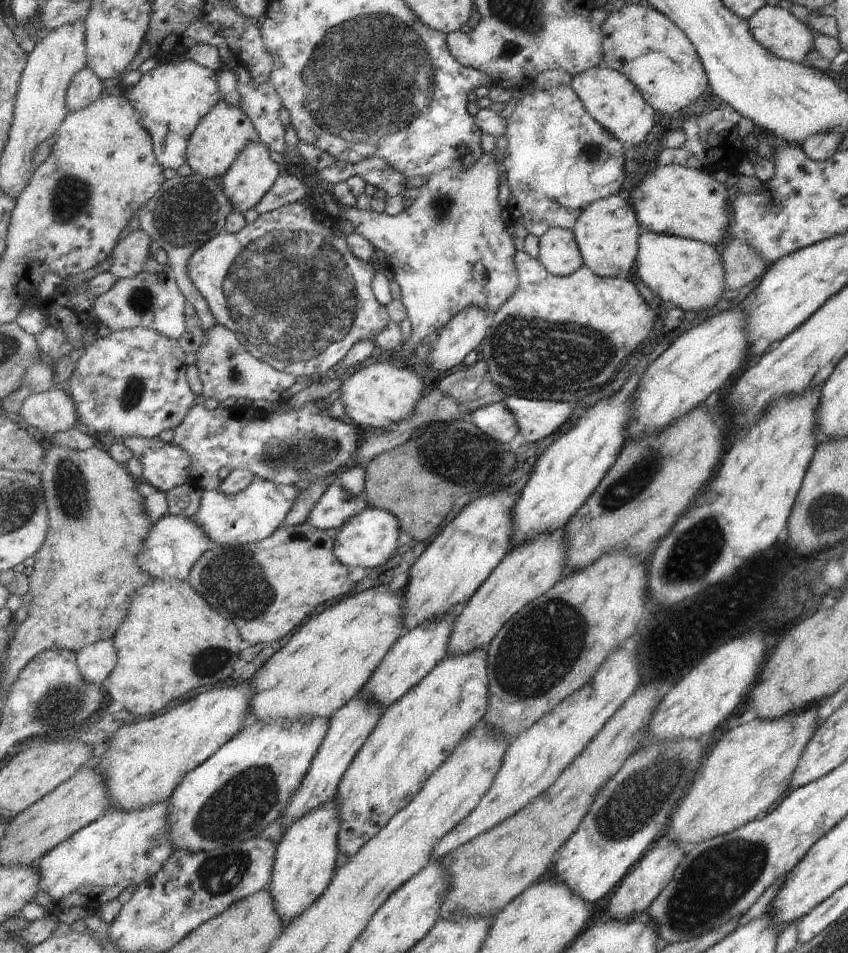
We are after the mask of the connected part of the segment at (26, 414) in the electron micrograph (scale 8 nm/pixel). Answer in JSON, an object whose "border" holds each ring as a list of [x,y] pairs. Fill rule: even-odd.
{"border":[[[53,389],[41,394],[28,394],[25,400],[18,402],[17,411],[32,427],[39,428],[45,435],[68,431],[81,425],[80,416],[67,389]]]}

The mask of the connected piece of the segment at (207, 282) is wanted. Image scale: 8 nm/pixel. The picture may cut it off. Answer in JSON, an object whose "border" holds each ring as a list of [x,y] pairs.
{"border":[[[310,201],[288,204],[273,212],[262,214],[256,221],[247,223],[247,226],[241,232],[237,232],[237,234],[231,234],[225,230],[219,236],[215,236],[213,240],[207,242],[203,248],[199,248],[191,256],[189,266],[187,266],[189,278],[193,280],[199,292],[206,298],[211,314],[215,316],[217,324],[226,326],[229,330],[238,333],[241,341],[246,345],[246,349],[251,351],[251,354],[259,358],[279,360],[279,362],[275,362],[275,366],[283,366],[283,370],[287,370],[287,374],[295,374],[300,379],[313,378],[313,374],[327,372],[335,364],[342,362],[351,352],[351,349],[356,344],[359,344],[359,342],[371,340],[371,342],[375,343],[379,332],[385,330],[391,322],[388,308],[378,301],[372,287],[375,273],[379,268],[374,262],[364,261],[354,255],[354,251],[351,250],[350,244],[347,242],[347,236],[339,230],[338,226],[339,221],[337,217],[316,209],[311,206]]]}

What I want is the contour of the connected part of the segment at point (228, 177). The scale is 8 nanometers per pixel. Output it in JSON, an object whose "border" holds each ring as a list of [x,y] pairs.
{"border":[[[263,141],[251,142],[247,144],[247,148],[239,154],[239,158],[235,160],[235,164],[231,166],[231,170],[220,180],[223,190],[231,200],[234,210],[237,212],[247,212],[248,210],[255,210],[255,207],[265,194],[269,194],[269,190],[273,190],[275,182],[278,181],[279,176],[284,171],[279,163],[275,162],[269,145]]]}

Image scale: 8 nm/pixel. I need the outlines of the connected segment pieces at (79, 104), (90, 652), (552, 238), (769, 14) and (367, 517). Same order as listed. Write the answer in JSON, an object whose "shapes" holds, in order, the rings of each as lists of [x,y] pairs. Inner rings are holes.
{"shapes":[[[[85,67],[71,82],[67,91],[67,106],[70,112],[77,112],[87,108],[89,104],[97,102],[105,92],[103,81],[93,70]]],[[[112,637],[111,640],[105,640],[85,647],[77,653],[77,662],[79,664],[79,670],[81,674],[89,680],[89,682],[95,682],[95,684],[108,685],[109,678],[113,671],[116,670],[117,664],[119,664],[119,650],[115,648],[115,640]]],[[[555,227],[540,238],[539,260],[551,274],[566,277],[585,266],[574,231]]],[[[765,4],[746,22],[755,42],[777,58],[801,65],[803,60],[813,56],[810,29],[790,11]]],[[[375,507],[363,508],[357,516],[353,516],[343,528],[337,533],[337,542],[335,542],[335,556],[339,558],[339,562],[345,564],[350,569],[356,566],[364,569],[374,569],[383,564],[387,564],[389,560],[395,558],[395,554],[399,552],[397,541],[401,536],[401,524],[399,518],[395,514],[383,509]]]]}

